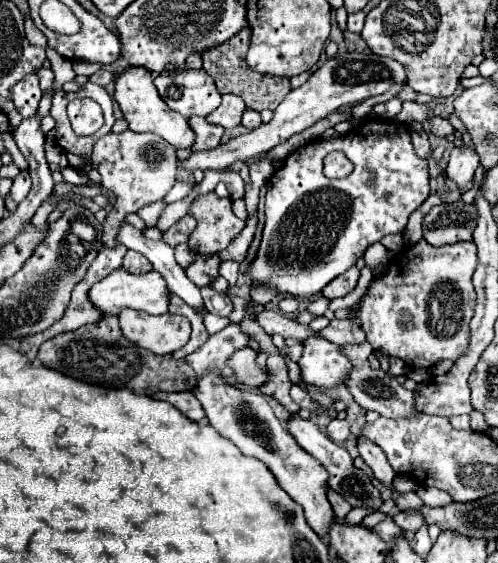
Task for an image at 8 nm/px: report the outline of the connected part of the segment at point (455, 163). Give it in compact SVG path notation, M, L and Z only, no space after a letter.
M456 146L448 158L448 178L458 186L466 186L472 178L476 168L480 166L480 156L470 146Z

